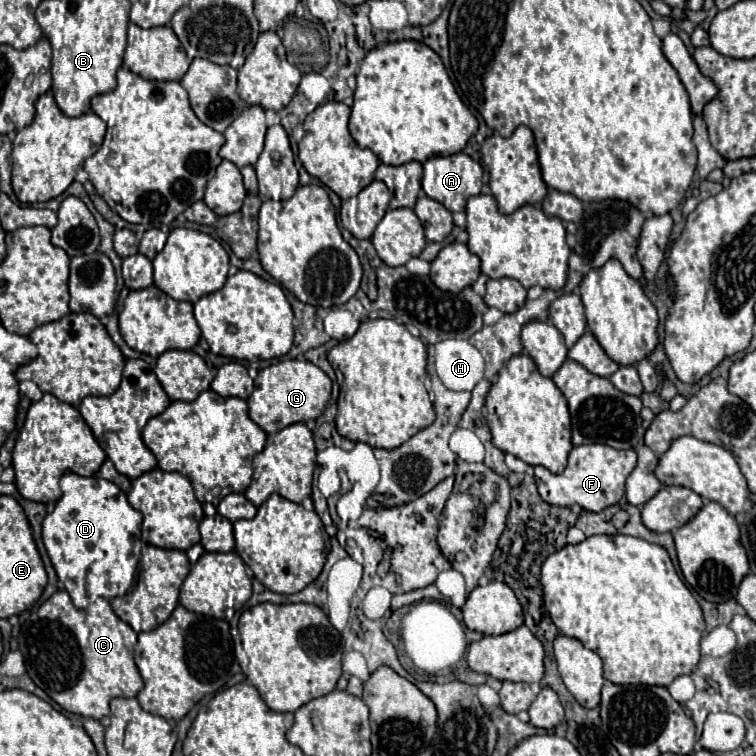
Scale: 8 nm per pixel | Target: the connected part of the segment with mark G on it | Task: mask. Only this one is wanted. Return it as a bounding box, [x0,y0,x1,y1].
[248,358,332,434]

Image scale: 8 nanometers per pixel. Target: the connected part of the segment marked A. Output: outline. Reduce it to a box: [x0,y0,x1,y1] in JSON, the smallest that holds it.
[422,152,482,212]

